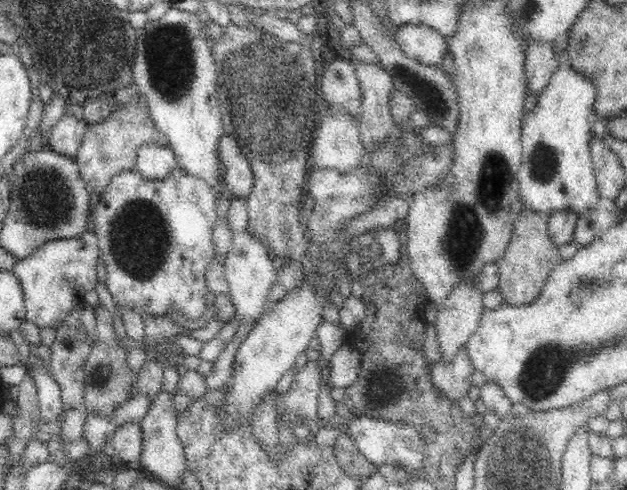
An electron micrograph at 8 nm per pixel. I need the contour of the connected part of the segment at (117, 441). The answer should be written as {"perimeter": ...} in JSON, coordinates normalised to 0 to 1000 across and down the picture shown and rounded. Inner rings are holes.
{"perimeter":[[[223,861],[193,865],[177,892],[182,912],[182,941],[223,953],[228,929],[228,873]]]}

